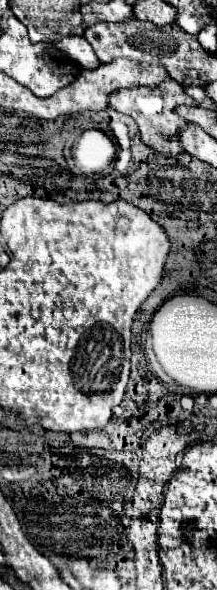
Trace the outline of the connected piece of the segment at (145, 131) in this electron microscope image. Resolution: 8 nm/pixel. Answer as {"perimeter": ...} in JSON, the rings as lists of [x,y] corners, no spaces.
{"perimeter":[[[169,79],[165,85],[161,85],[161,89],[145,89],[145,87],[119,89],[111,97],[111,107],[133,117],[139,125],[141,141],[147,147],[151,147],[153,151],[161,153],[163,157],[177,157],[183,153],[183,147],[179,143],[179,133],[187,125],[187,121],[175,113],[175,107],[179,107],[179,105],[199,105],[199,103],[195,99],[191,99],[185,93],[185,89],[173,79]]]}

